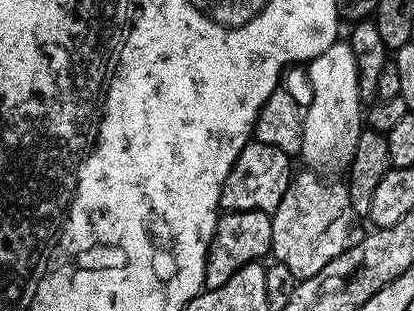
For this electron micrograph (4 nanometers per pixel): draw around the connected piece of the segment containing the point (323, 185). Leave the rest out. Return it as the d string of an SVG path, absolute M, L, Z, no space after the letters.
M305 170L290 179L287 194L283 194L283 202L271 213L273 217L273 251L272 259L278 264L287 266L298 281L311 278L331 262L331 258L339 258L351 246L355 246L362 238L362 217L355 214L355 206L351 206L351 194L348 183L337 180L324 180L313 170Z

